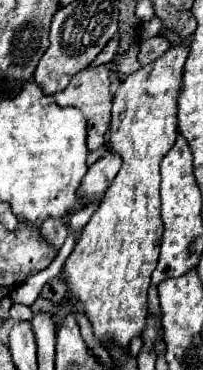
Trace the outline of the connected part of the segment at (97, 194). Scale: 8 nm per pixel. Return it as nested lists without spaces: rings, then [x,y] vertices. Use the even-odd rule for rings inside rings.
[[[110,150],[106,152],[104,158],[100,158],[96,164],[92,164],[86,172],[86,176],[82,178],[82,184],[80,184],[80,192],[78,196],[82,200],[86,200],[84,206],[88,206],[90,202],[96,202],[96,200],[102,200],[108,186],[112,184],[112,180],[116,178],[118,170],[120,170],[120,156],[112,154]]]

